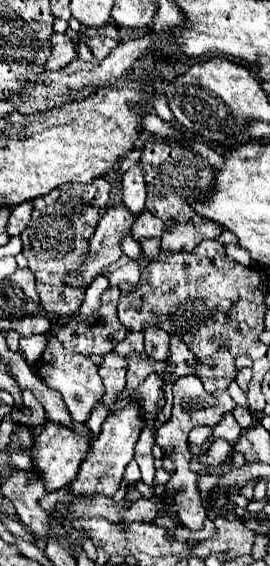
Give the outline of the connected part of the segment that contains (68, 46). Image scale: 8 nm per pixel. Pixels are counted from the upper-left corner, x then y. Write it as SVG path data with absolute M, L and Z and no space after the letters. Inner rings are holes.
M52 34L50 44L52 54L50 60L46 60L46 70L60 70L76 58L76 44L66 34Z

